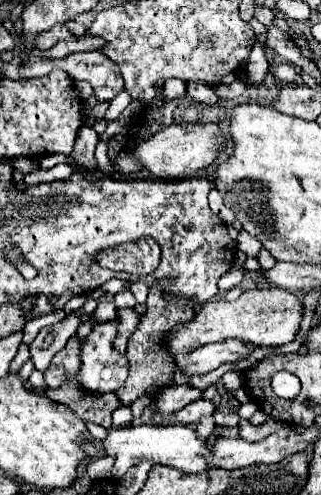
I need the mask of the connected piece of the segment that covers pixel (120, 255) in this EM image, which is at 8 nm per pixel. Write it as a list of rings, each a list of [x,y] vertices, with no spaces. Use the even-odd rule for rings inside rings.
[[[137,239],[107,247],[95,255],[95,261],[111,271],[125,271],[133,275],[149,275],[159,267],[161,249],[153,239]]]

